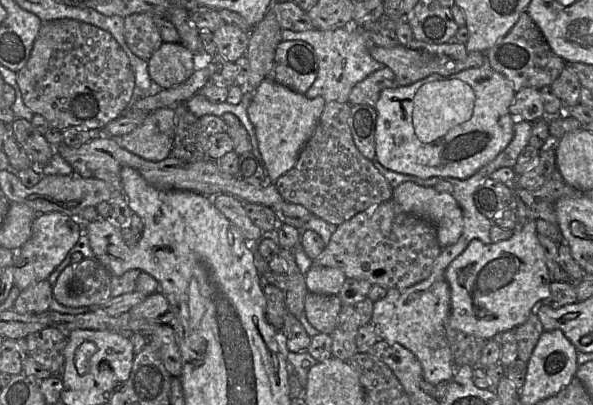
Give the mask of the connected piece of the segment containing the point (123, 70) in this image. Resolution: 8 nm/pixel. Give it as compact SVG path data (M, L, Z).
M57 19L43 22L26 65L16 72L24 104L60 131L78 127L93 133L121 116L133 102L135 75L113 36L92 24Z

